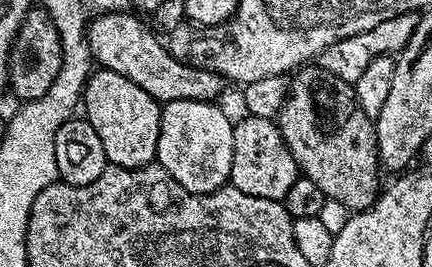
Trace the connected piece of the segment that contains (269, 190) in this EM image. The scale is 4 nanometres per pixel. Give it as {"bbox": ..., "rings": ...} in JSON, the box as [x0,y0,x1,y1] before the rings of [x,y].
{"bbox":[230,115,297,200],"rings":[[[256,115],[234,124],[234,129],[230,186],[253,197],[282,200],[297,175],[297,164],[283,139],[282,130],[272,120]]]}

